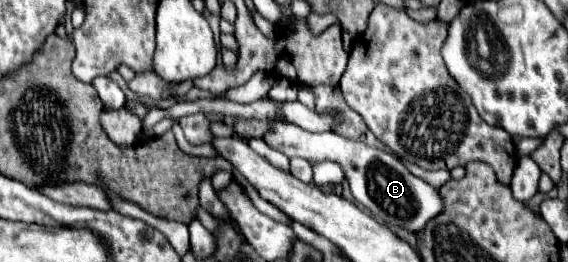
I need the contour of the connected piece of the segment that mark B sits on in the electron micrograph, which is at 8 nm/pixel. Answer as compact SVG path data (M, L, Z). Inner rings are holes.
M275 122L273 132L263 140L271 148L283 152L289 158L299 156L305 158L307 162L315 160L339 162L349 180L355 200L361 202L365 208L369 208L371 214L387 226L403 226L409 232L419 232L433 216L437 216L437 212L441 212L441 198L437 196L437 188L413 176L403 166L403 162L391 152L365 146L363 142L347 140L335 132L313 134L303 128L297 128L295 124L283 124L283 122Z

